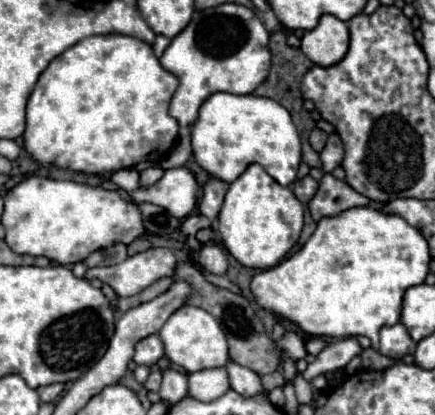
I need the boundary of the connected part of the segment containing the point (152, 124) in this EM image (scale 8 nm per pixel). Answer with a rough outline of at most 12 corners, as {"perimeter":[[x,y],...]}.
{"perimeter":[[84,38],[26,106],[40,164],[166,154],[178,78],[144,40]]}

